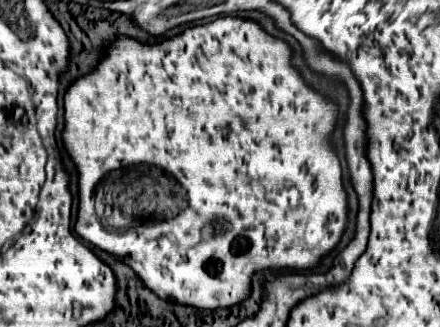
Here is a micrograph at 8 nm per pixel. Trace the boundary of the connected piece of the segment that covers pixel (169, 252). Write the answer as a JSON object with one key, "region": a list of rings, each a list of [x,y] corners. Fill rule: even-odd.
{"region":[[[220,16],[220,18],[212,20],[210,24],[190,26],[184,32],[180,32],[172,38],[166,38],[162,42],[156,42],[156,44],[140,42],[138,38],[118,34],[114,40],[110,40],[102,46],[102,52],[104,52],[102,60],[94,66],[94,70],[90,70],[84,76],[78,76],[68,86],[68,90],[64,94],[62,144],[64,144],[70,160],[74,162],[76,172],[78,172],[78,196],[80,196],[78,200],[80,202],[78,202],[78,216],[76,216],[74,228],[82,240],[98,246],[100,250],[108,252],[116,260],[126,260],[126,254],[128,254],[130,268],[136,272],[140,282],[152,294],[156,294],[158,298],[162,298],[166,302],[192,306],[198,310],[216,310],[216,308],[240,306],[244,300],[250,298],[254,274],[266,272],[266,270],[284,270],[284,268],[290,268],[290,270],[316,268],[316,266],[320,266],[324,256],[328,256],[340,244],[340,238],[348,228],[348,194],[346,194],[346,188],[342,182],[342,166],[340,166],[338,154],[330,142],[332,132],[334,132],[336,122],[338,122],[338,102],[332,100],[330,96],[318,92],[302,78],[302,74],[292,66],[292,54],[294,52],[286,40],[268,34],[258,22],[254,22],[250,18]],[[140,162],[158,166],[158,168],[170,172],[172,176],[176,176],[176,180],[186,188],[186,194],[188,194],[188,208],[184,212],[182,212],[184,202],[180,202],[180,196],[172,196],[174,200],[166,202],[164,206],[160,204],[158,218],[154,214],[140,214],[140,208],[130,212],[130,216],[128,216],[128,212],[124,216],[122,210],[102,210],[100,188],[94,188],[102,180],[102,174],[108,174],[108,172],[118,170],[122,166],[140,164]],[[94,208],[98,208],[98,212],[100,212],[102,226],[106,226],[106,230],[118,232],[118,234],[108,234],[100,226],[98,218],[94,218]],[[214,224],[216,224],[214,232],[218,232],[218,234],[204,238],[202,230],[206,226],[214,226]]]}

